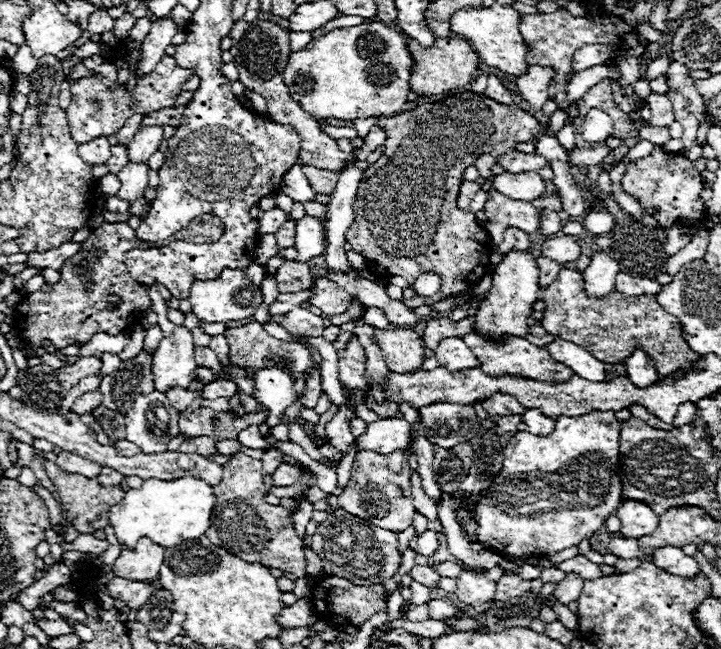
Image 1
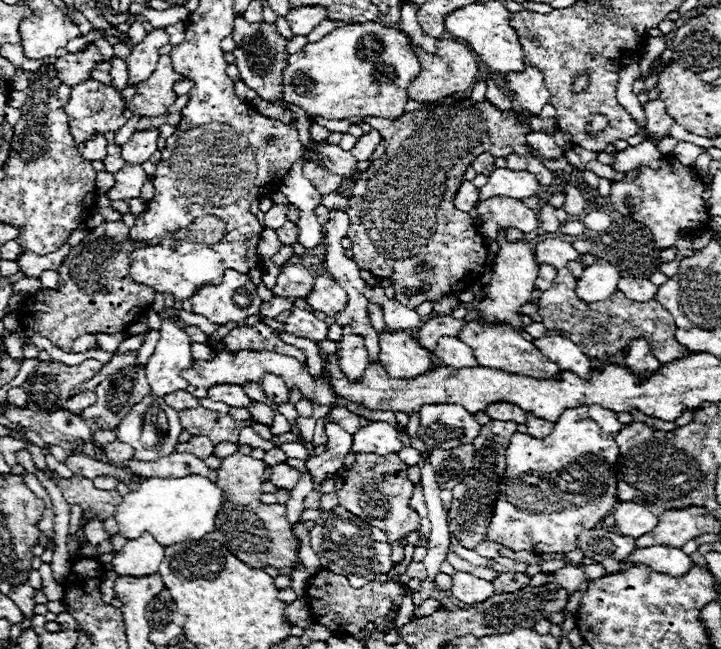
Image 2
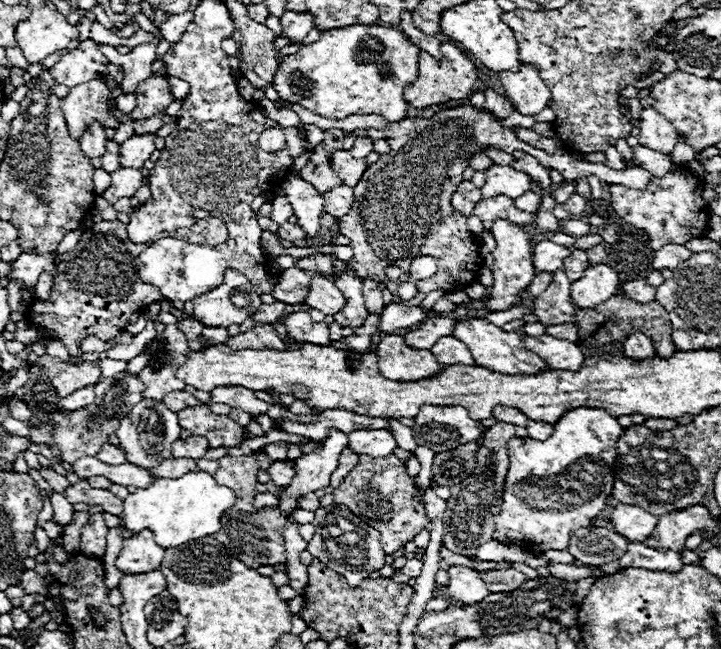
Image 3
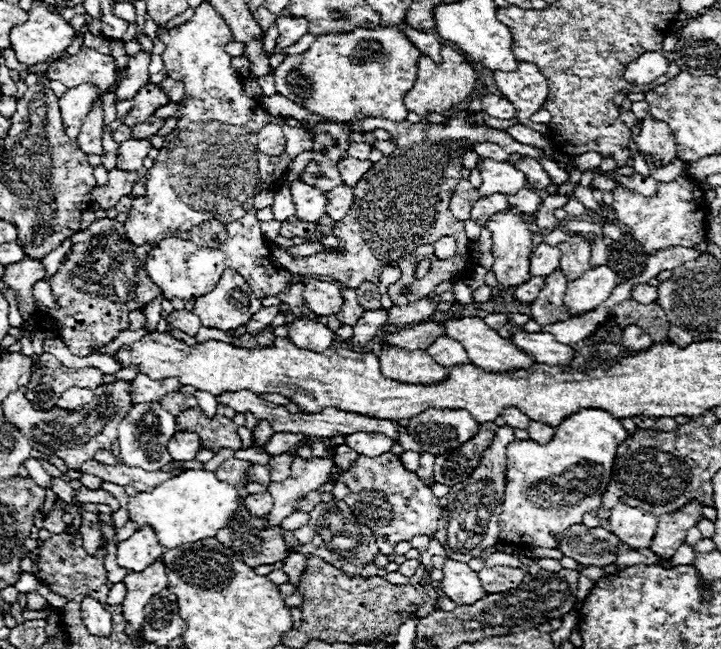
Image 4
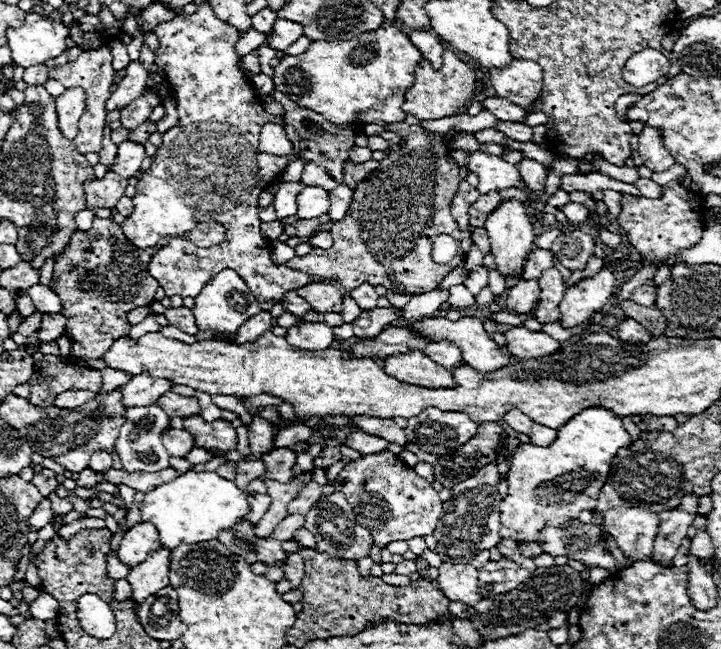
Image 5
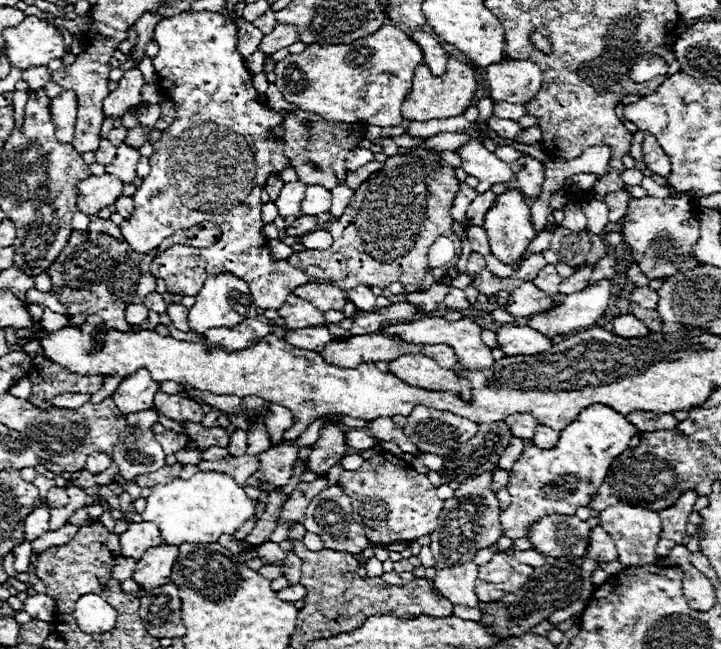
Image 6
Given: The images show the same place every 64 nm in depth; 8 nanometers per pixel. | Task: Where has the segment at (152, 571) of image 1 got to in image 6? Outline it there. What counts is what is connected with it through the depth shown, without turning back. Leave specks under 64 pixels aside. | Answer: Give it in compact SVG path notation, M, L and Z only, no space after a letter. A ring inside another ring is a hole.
M132 522L126 532L120 534L120 546L124 558L140 560L148 548L160 546L160 530L154 522Z

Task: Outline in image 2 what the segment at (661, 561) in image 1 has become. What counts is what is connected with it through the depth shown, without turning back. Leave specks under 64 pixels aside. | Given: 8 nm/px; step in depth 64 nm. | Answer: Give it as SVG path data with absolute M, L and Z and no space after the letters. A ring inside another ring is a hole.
M672 546L640 548L628 560L652 564L656 572L668 572L670 576L684 576L694 566L690 556L686 556L680 548L672 548Z

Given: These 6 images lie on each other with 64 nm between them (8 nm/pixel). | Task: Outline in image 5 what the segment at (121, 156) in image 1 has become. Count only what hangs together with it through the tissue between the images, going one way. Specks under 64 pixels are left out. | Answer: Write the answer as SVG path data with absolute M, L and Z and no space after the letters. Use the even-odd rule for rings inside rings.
M106 126L104 128L104 140L102 140L102 150L100 150L100 162L104 164L104 166L112 166L114 162L116 162L116 144L110 140L110 128Z

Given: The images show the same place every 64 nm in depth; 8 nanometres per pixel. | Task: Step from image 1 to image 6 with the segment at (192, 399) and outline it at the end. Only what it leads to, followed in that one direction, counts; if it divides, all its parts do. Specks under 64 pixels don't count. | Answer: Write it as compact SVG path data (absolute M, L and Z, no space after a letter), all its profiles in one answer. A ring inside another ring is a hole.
M158 392L156 400L154 400L154 408L160 408L160 414L164 414L172 420L178 420L178 422L186 422L186 420L202 422L202 418L204 418L200 404L196 400L182 398L180 394Z

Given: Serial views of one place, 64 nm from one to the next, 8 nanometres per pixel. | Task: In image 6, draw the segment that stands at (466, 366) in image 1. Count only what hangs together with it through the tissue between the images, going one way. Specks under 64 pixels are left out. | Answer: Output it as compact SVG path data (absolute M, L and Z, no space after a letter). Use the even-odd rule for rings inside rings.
M426 344L422 354L432 358L432 360L436 360L444 368L454 368L458 364L456 352L448 344Z

